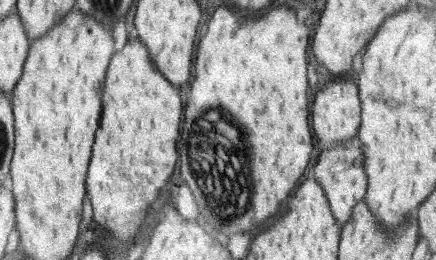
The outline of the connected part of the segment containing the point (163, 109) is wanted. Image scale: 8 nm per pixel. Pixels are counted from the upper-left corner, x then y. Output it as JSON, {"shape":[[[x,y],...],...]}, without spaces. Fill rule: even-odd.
{"shape":[[[135,35],[128,37],[126,45],[112,57],[111,68],[108,69],[102,94],[102,120],[95,132],[92,160],[87,170],[88,198],[94,208],[94,220],[122,244],[138,234],[146,218],[144,214],[174,172],[178,160],[176,140],[180,134],[180,120],[182,100],[178,89],[172,88],[170,80],[155,65],[152,54],[141,40]]]}

